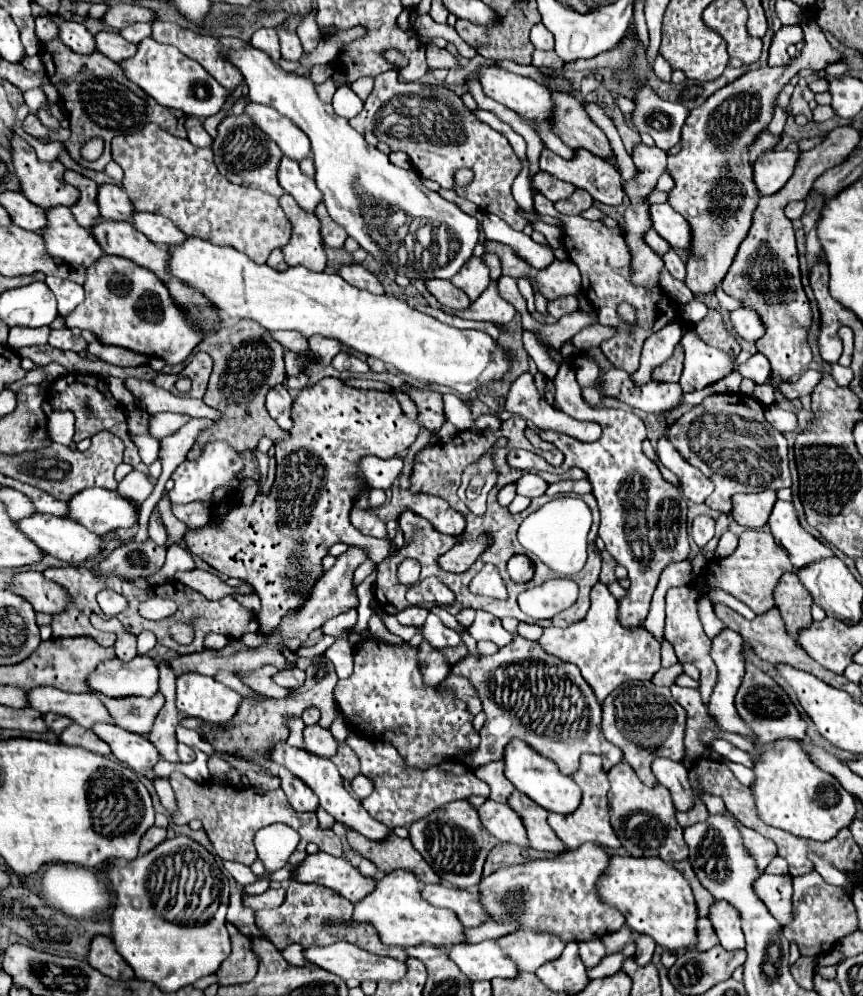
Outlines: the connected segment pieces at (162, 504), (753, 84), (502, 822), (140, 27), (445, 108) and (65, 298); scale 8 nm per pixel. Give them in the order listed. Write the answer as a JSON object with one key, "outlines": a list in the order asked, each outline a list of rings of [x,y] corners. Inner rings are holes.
{"outlines":[[[[166,496],[158,502],[158,508],[162,510],[162,520],[164,520],[164,526],[168,532],[168,546],[182,544],[182,538],[184,538],[188,526],[184,526],[176,516],[170,514],[170,500]]],[[[804,16],[800,26],[806,44],[798,56],[790,58],[790,66],[750,70],[742,78],[714,92],[702,106],[690,112],[682,128],[684,148],[678,154],[668,156],[668,174],[676,182],[676,188],[668,196],[668,204],[678,210],[694,230],[694,250],[688,254],[684,284],[696,296],[710,294],[722,282],[740,242],[750,230],[752,212],[756,210],[760,196],[752,180],[752,168],[746,166],[746,146],[750,146],[750,138],[754,138],[758,130],[768,126],[778,92],[802,68],[820,72],[844,58],[828,44],[814,16]]],[[[486,800],[478,808],[478,814],[480,814],[480,820],[486,826],[486,830],[490,834],[494,834],[500,842],[530,848],[530,842],[526,836],[526,826],[524,826],[522,818],[510,806],[502,806],[494,800]]],[[[134,24],[128,26],[126,30],[120,30],[120,34],[132,44],[140,44],[144,38],[152,36],[152,24]]],[[[392,68],[384,74],[378,74],[374,78],[374,90],[368,96],[364,110],[354,116],[350,120],[350,126],[354,130],[358,130],[360,134],[366,132],[374,132],[378,136],[378,140],[386,142],[392,150],[402,150],[410,156],[410,162],[414,166],[414,170],[428,180],[438,182],[442,188],[446,190],[454,190],[458,196],[472,200],[480,210],[488,210],[488,214],[496,214],[500,216],[510,228],[522,232],[524,226],[528,224],[528,218],[520,212],[520,206],[516,204],[514,196],[512,196],[512,182],[514,178],[520,174],[522,170],[522,162],[520,158],[514,154],[514,150],[510,148],[508,140],[498,134],[496,130],[492,130],[488,124],[480,122],[462,102],[462,98],[458,98],[454,92],[450,92],[444,86],[428,86],[428,84],[420,84],[420,82],[402,82],[398,78],[398,70]],[[456,168],[470,168],[474,172],[474,182],[470,186],[458,188],[454,186],[454,170]]],[[[46,276],[44,280],[48,288],[52,290],[57,300],[58,312],[61,315],[68,314],[84,302],[84,288],[72,280],[62,280],[54,276]]]]}

